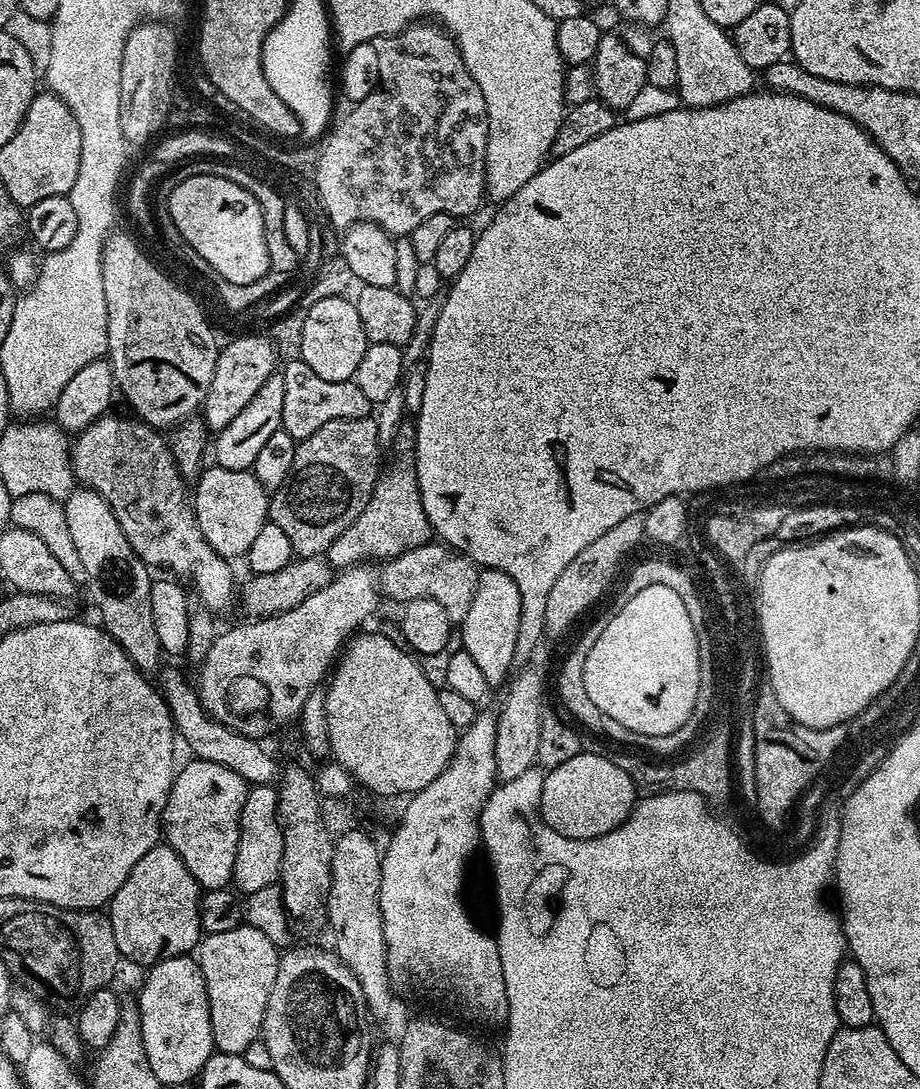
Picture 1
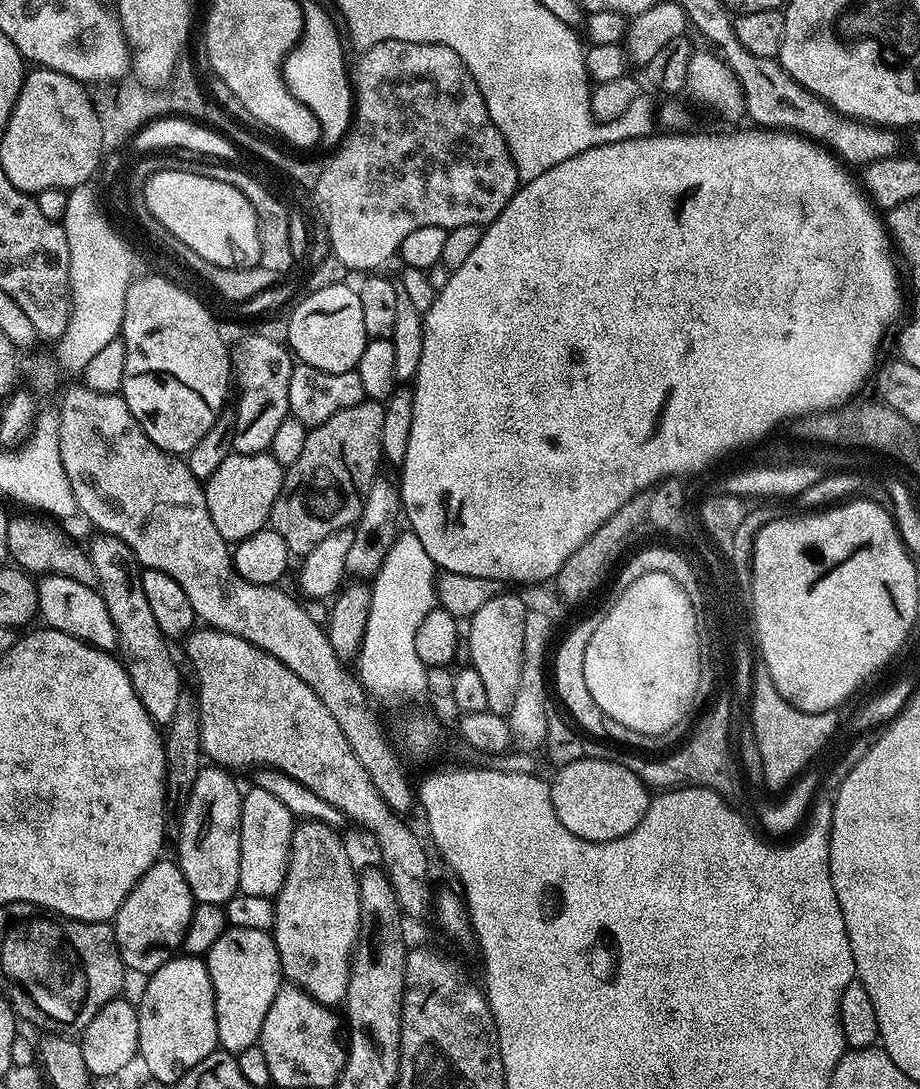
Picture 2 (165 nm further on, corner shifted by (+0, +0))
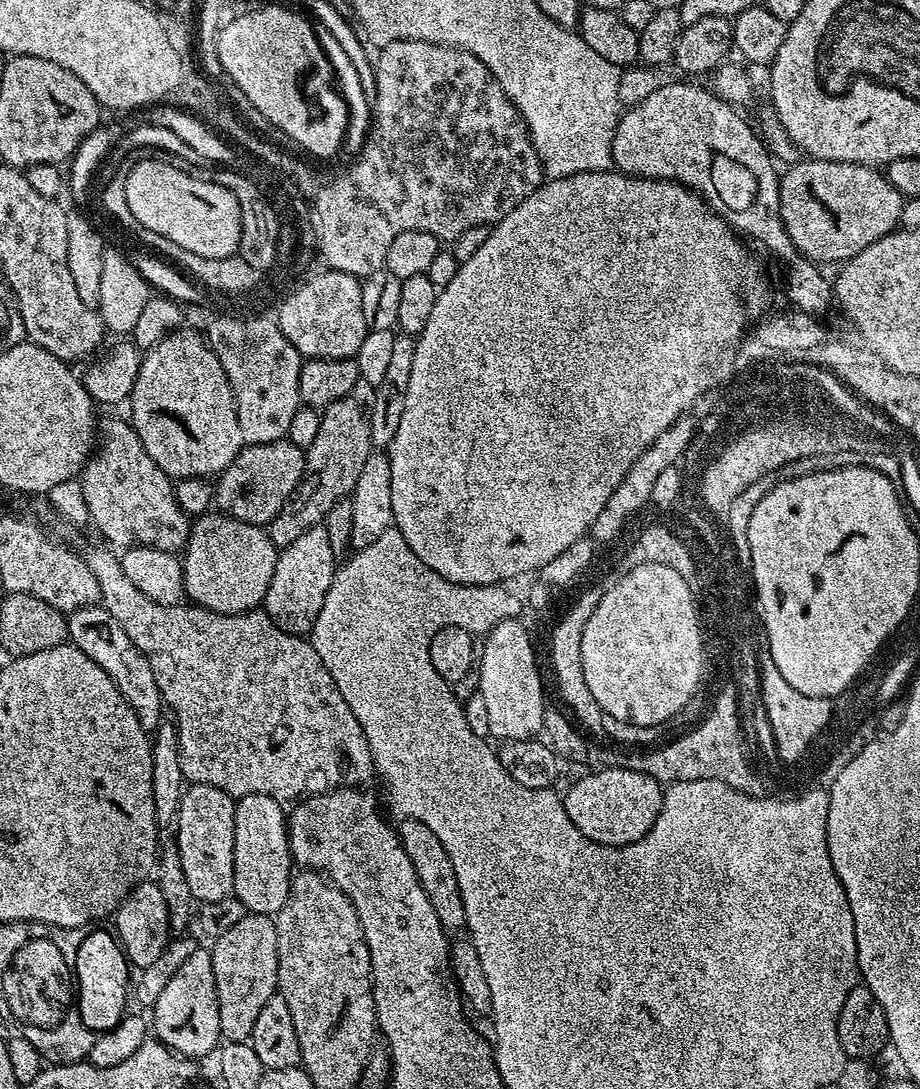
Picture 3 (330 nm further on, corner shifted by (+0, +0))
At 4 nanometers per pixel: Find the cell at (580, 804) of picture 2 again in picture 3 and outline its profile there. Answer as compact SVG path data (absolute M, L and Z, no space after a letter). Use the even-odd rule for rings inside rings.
M601 767L600 772L589 771L587 776L575 781L572 789L563 793L566 814L570 814L570 822L599 844L606 846L622 846L630 842L638 842L654 826L658 814L662 810L664 788L660 781L642 774L638 770L625 768Z

